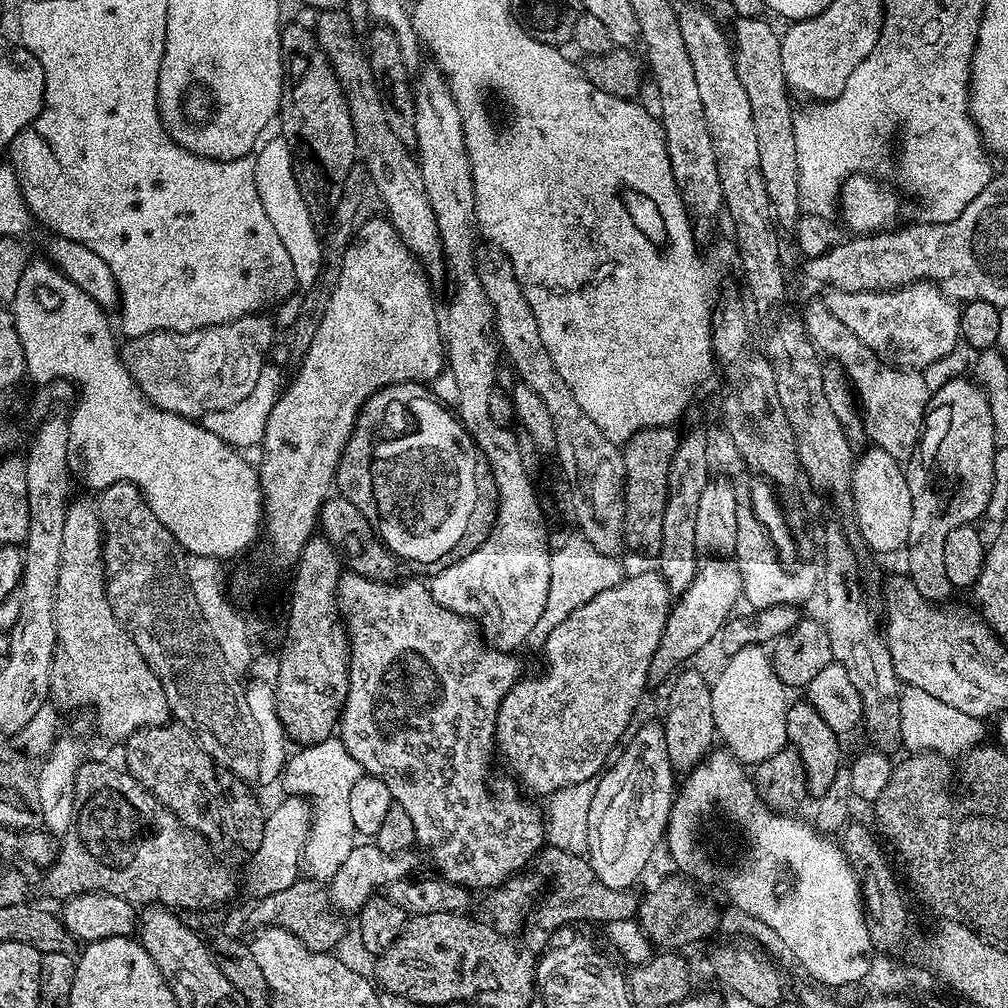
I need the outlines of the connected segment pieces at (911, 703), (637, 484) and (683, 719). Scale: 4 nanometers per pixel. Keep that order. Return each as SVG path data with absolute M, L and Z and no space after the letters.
M905 687L900 693L900 740L913 753L937 752L949 758L963 757L985 739L984 727L985 721L946 706L946 702L926 694L926 690Z
M647 428L623 445L624 454L624 543L640 556L659 557L662 550L662 516L668 497L668 471L676 453L677 429Z
M695 670L683 672L681 671L671 681L672 689L668 692L668 709L664 712L662 723L668 757L673 769L691 770L705 759L709 752L713 751L715 744L712 743L717 743L718 733L714 726L714 706L710 684L704 681L702 674Z

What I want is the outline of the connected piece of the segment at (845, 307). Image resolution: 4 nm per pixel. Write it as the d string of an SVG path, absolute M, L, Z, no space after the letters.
M927 282L893 288L890 292L832 290L827 293L826 306L857 342L865 344L889 366L923 370L951 354L961 343L960 308L937 285Z

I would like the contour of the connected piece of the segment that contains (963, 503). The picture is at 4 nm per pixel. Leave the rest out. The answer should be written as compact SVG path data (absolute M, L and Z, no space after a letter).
M959 378L946 383L931 393L930 407L924 417L924 432L912 459L907 461L906 473L910 495L913 499L913 518L910 523L908 569L906 575L914 582L918 594L933 602L944 602L954 592L952 583L946 578L946 565L942 562L946 534L960 524L972 524L988 511L990 494L994 490L994 454L997 445L994 434L994 419L986 392L972 378Z

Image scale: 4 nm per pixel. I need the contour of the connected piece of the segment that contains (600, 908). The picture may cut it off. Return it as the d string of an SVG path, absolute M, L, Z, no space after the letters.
M545 847L539 853L538 864L544 867L544 872L548 876L552 876L552 889L544 896L544 901L540 904L540 909L535 909L534 920L541 924L544 928L560 928L563 924L572 924L575 920L600 920L599 922L607 922L609 920L631 920L638 912L638 896L636 898L635 891L617 890L606 886L594 874L591 864L588 863L584 856L575 856L572 853L563 852L562 849Z

